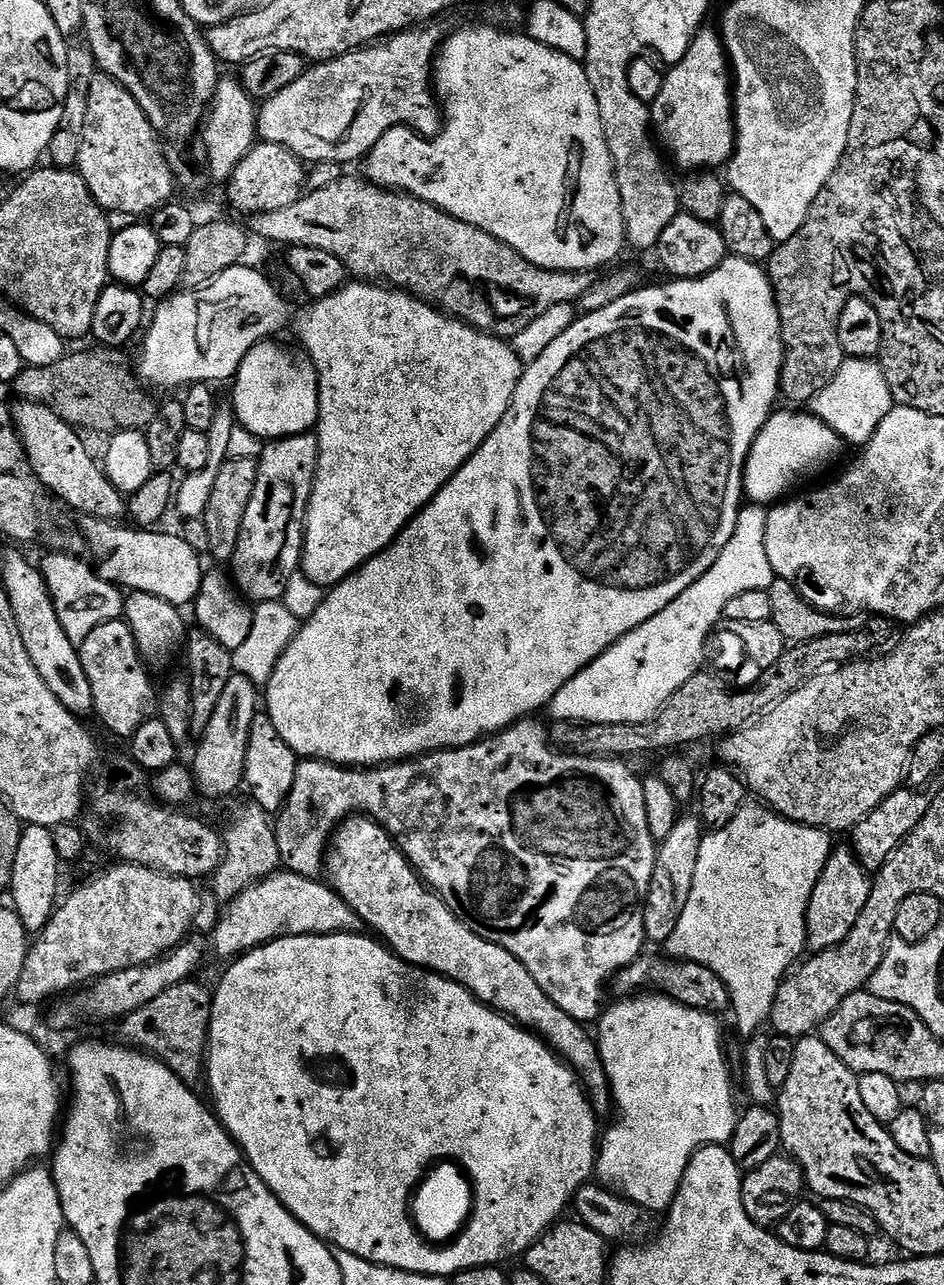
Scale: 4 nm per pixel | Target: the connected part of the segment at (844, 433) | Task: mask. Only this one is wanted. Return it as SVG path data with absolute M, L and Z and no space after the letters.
M845 359L844 365L834 374L830 386L822 390L810 401L810 411L817 416L830 430L834 430L845 445L863 446L876 433L876 428L890 414L894 401L890 394L890 386L886 382L886 374L875 359Z

